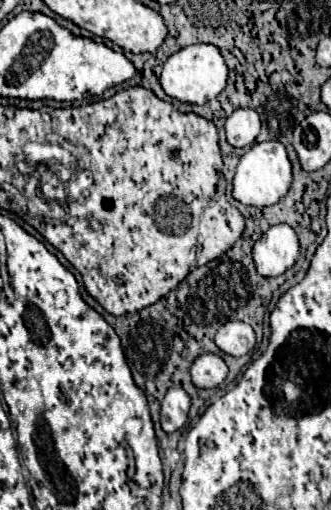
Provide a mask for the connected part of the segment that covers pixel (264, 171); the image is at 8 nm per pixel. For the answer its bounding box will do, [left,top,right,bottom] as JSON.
[233,140,291,206]

